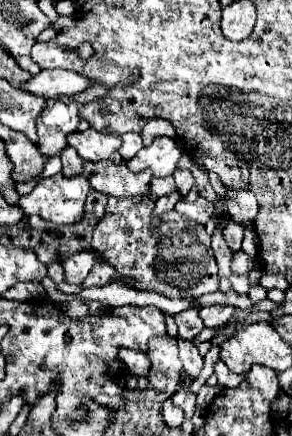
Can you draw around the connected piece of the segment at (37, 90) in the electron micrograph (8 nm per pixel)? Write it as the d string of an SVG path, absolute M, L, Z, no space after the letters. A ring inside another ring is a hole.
M41 70L21 86L21 90L41 98L71 96L83 92L85 88L89 88L89 80L73 74L71 70Z

